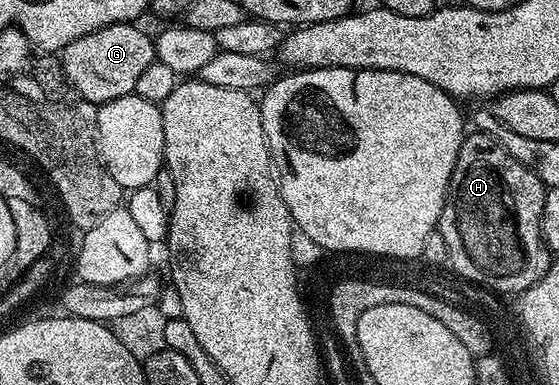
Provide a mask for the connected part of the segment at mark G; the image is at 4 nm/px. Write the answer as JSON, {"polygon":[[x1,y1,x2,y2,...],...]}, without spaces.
{"polygon":[[131,22,110,24,106,28,98,28,98,32,90,32,78,40,74,40,62,51,62,65,64,76,69,84,76,89,86,100,103,104,110,100,118,100,122,96,133,93,139,77,150,64,156,61,156,44,151,33,139,30,139,25]]}

